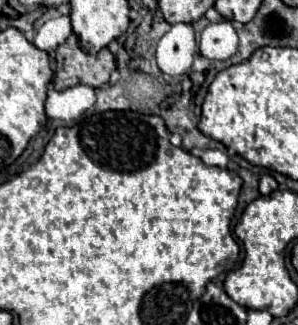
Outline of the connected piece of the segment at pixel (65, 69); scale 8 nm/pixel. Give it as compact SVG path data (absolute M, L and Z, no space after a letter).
M70 34L68 40L56 48L54 88L66 90L76 84L100 88L102 84L108 84L114 70L116 62L108 48L102 48L96 56L86 54L80 50L76 34Z

